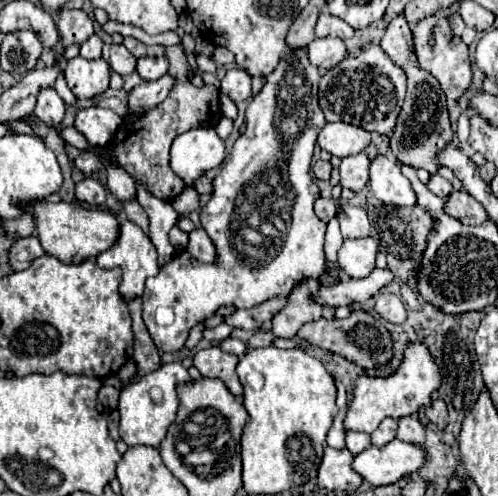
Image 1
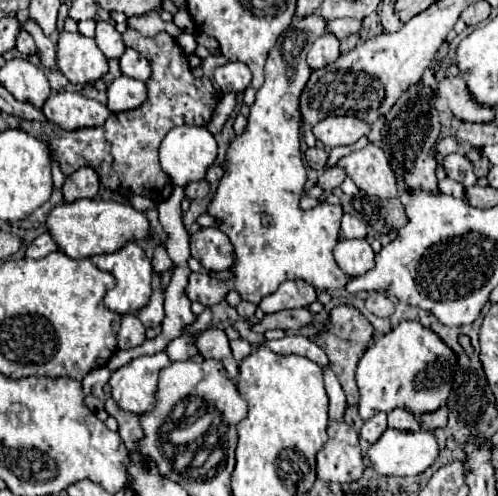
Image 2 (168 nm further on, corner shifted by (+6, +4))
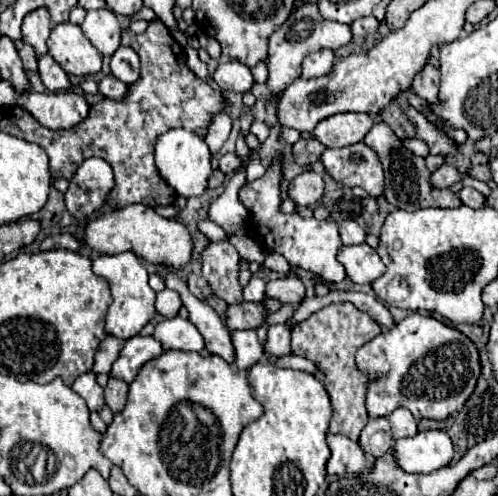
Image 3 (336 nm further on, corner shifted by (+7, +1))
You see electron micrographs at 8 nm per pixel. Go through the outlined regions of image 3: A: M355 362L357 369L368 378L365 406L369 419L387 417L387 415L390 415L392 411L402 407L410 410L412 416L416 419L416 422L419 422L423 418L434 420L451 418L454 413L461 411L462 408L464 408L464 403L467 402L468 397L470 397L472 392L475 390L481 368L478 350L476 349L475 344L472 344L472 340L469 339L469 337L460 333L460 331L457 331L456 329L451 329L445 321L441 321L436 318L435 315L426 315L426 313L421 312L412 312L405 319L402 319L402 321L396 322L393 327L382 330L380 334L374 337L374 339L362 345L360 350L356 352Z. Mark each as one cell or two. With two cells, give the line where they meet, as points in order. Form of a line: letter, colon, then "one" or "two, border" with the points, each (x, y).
A: one

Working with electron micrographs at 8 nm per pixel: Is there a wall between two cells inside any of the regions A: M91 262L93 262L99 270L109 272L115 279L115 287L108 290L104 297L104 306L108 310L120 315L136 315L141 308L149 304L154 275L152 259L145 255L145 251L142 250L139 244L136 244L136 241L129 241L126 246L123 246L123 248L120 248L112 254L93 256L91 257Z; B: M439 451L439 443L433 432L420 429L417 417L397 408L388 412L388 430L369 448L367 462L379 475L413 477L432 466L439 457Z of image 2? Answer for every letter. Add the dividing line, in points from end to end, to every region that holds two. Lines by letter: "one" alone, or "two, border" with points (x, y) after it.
A: one
B: two, border (388, 429), (395, 428), (409, 431), (419, 429)

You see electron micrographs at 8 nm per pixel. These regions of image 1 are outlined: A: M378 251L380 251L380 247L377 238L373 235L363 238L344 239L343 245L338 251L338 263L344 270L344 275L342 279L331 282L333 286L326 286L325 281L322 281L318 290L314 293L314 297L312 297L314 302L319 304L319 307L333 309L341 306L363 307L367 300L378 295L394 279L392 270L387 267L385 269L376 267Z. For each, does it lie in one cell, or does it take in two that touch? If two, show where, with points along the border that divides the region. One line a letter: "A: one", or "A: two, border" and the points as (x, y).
A: two, border (375, 266), (364, 277), (353, 278), (344, 275)

